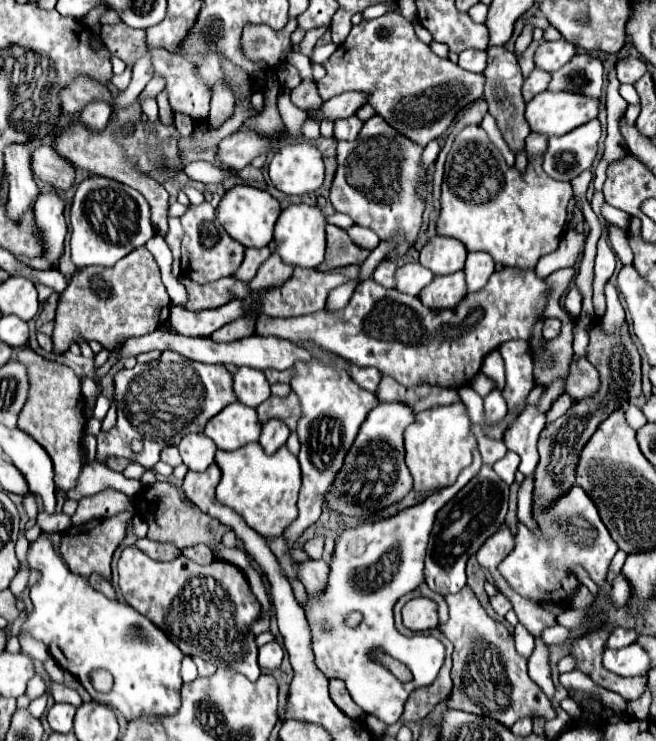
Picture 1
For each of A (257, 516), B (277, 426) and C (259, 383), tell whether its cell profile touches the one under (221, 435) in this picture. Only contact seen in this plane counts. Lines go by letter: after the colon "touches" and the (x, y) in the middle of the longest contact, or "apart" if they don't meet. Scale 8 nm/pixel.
A: touches (237, 448)
B: touches (260, 432)
C: touches (245, 404)

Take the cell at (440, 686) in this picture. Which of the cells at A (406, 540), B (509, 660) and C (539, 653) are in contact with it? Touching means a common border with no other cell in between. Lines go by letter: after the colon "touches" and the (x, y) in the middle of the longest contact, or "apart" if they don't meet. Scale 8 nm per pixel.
A: touches (418, 688)
B: touches (447, 638)
C: apart

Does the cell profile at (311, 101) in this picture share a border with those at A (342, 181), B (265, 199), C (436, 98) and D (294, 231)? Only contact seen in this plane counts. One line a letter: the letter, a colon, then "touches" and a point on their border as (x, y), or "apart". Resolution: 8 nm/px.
A: apart
B: apart
C: touches (318, 92)
D: apart

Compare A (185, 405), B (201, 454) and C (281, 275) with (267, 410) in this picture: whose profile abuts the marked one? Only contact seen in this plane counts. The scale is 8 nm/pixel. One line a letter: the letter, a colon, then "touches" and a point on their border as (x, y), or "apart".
A: apart
B: apart
C: apart

